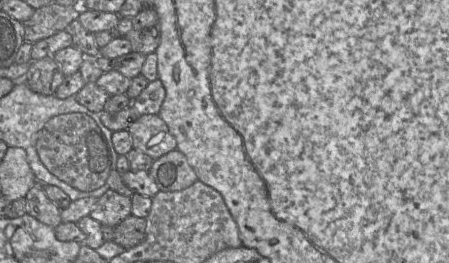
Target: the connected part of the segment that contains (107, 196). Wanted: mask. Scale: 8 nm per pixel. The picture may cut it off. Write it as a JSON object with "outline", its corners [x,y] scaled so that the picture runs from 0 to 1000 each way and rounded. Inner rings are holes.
{"outline":[[[241,722],[227,741],[212,791],[198,814],[227,859],[258,863],[267,844],[294,817],[294,760],[254,722]]]}

